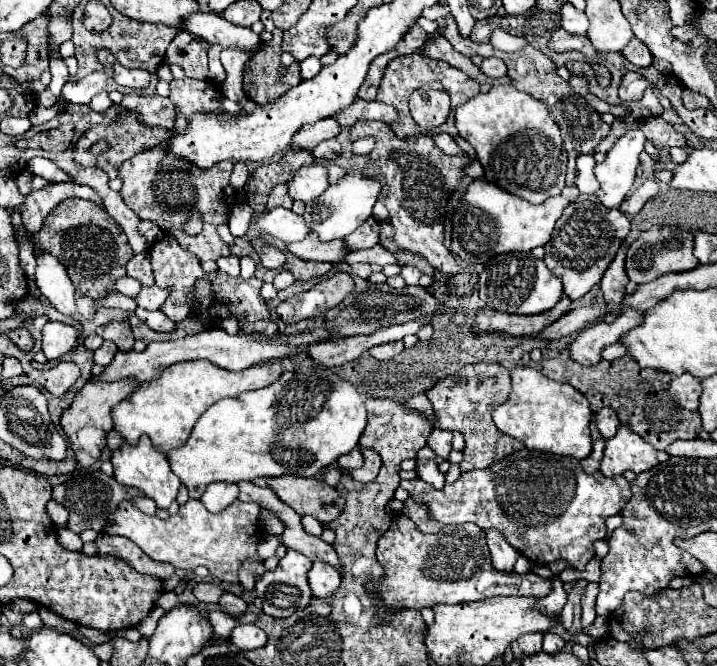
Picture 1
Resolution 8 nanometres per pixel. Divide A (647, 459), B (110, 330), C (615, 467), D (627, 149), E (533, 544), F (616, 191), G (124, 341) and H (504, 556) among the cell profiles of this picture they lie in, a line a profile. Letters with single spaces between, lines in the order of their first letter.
A C
B G
D F
E
H

